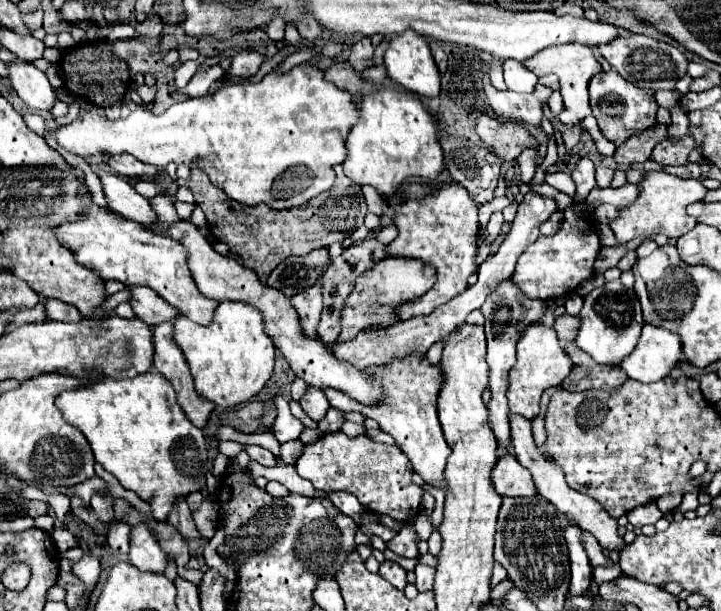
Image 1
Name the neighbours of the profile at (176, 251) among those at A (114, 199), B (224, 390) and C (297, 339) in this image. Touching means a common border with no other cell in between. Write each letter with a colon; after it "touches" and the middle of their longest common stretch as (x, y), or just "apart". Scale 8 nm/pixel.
A: touches (129, 219)
B: touches (201, 324)
C: touches (187, 262)

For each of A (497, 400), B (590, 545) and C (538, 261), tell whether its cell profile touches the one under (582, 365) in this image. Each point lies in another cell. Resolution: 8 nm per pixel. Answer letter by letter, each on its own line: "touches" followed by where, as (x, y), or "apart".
A: apart
B: apart
C: apart

